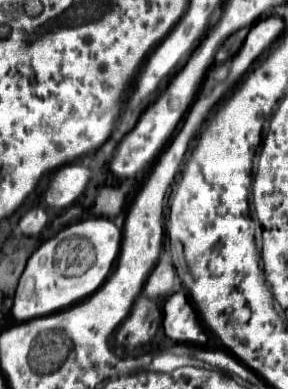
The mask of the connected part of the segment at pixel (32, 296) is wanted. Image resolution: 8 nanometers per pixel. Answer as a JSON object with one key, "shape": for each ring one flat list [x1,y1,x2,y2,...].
{"shape":[[92,217,71,224,58,232,54,238,46,240,28,258,26,270,20,276,12,306,12,318,16,322,24,322,48,316,94,294,108,278,114,260,118,258,120,240,122,230,112,220,101,217]]}

